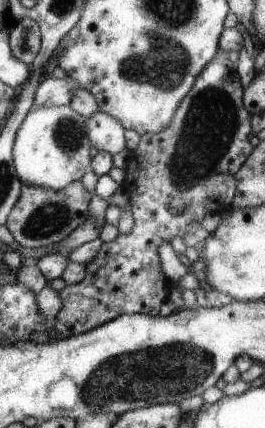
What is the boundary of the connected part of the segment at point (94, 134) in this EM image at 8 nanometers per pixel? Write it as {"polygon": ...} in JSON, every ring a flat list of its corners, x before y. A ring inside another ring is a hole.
{"polygon":[[99,110,86,123,93,148,112,155,126,148,126,128,111,115]]}

